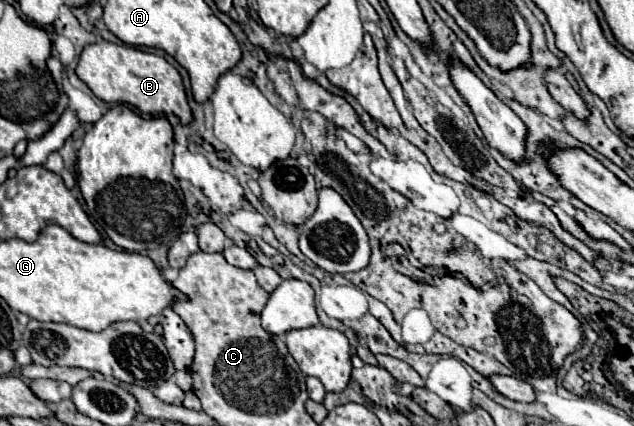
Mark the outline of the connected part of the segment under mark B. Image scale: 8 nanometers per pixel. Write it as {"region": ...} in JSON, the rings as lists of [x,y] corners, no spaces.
{"region":[[[98,40],[86,46],[80,54],[76,74],[100,100],[108,104],[130,104],[146,116],[160,116],[162,112],[176,114],[182,124],[190,124],[194,120],[178,70],[158,54]]]}

